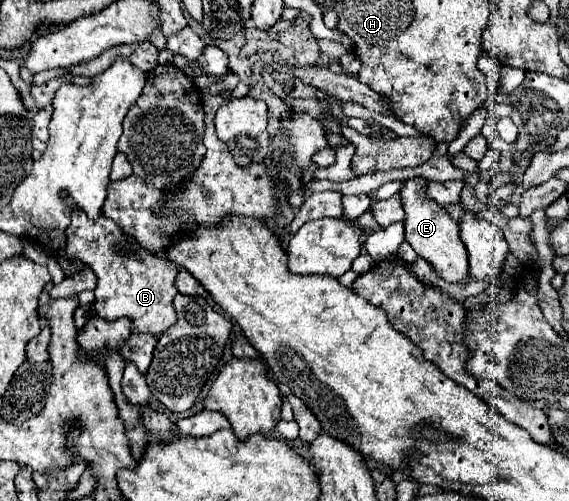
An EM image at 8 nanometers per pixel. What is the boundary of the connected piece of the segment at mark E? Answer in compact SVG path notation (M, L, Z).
M414 177L414 179L402 181L398 195L402 199L402 207L406 213L406 221L404 221L406 241L422 259L434 265L434 269L440 273L442 279L450 283L464 281L468 277L468 255L460 239L460 227L440 203L436 203L426 195L426 191L428 191L426 177Z

